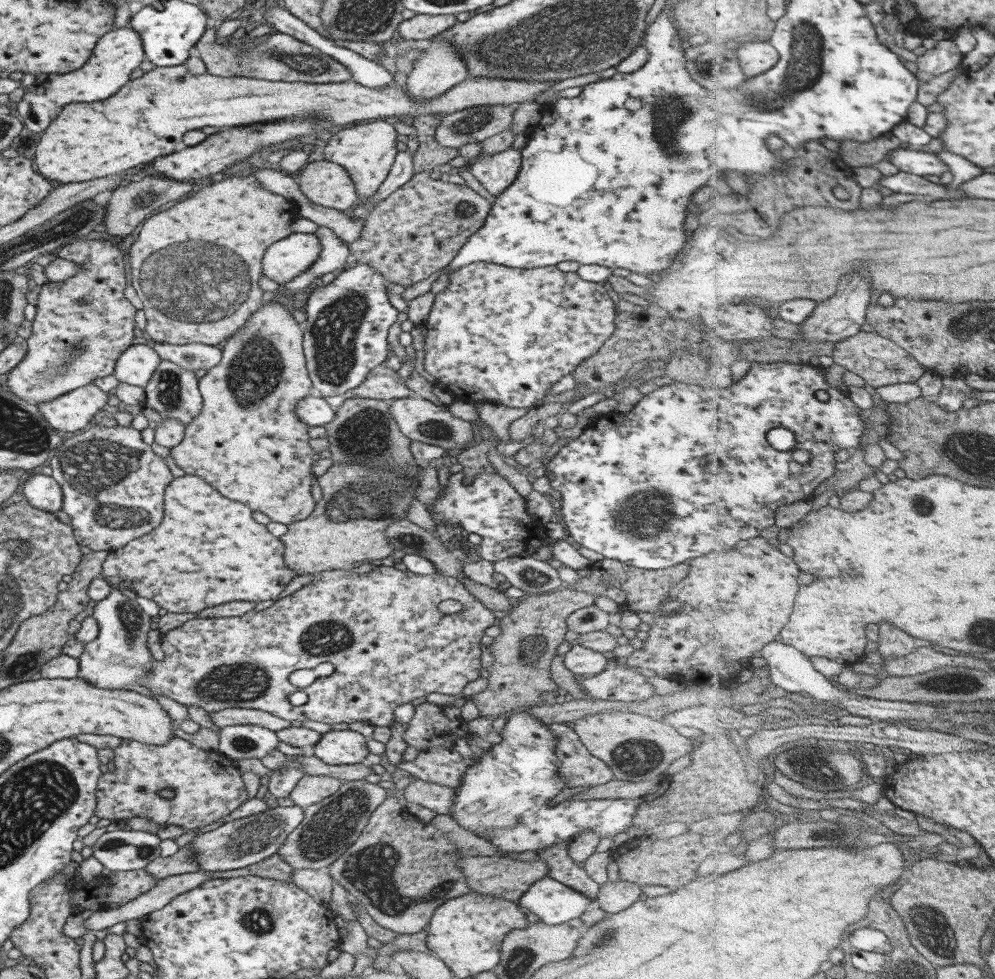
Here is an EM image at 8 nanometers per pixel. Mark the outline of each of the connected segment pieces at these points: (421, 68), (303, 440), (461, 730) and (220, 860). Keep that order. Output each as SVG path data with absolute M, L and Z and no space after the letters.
M433 39L413 61L406 88L415 101L425 101L444 94L468 76L469 70L457 46Z
M279 298L260 305L247 318L244 327L220 346L221 361L199 379L202 410L185 426L181 443L170 451L174 464L186 475L196 475L226 498L266 514L272 522L286 525L308 518L316 506L310 489L312 482L317 480L312 463L318 455L308 444L310 426L295 413L297 402L314 393L306 368L302 327L292 317L290 305L280 302Z
M420 704L415 707L416 714L414 718L408 722L406 732L404 732L404 742L409 746L412 746L418 751L426 751L432 748L451 749L454 745L460 741L460 739L470 736L469 722L462 717L456 720L449 720L443 713L444 708L435 706L434 704Z
M302 807L268 808L266 811L234 821L227 821L210 832L199 833L188 846L197 858L200 871L244 868L277 854L285 838L304 820Z

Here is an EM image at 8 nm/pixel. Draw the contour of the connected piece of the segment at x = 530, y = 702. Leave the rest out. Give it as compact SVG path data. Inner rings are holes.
M564 586L548 593L527 596L506 617L498 619L500 635L494 637L488 646L494 656L494 663L485 671L488 688L471 698L481 717L507 714L518 707L544 705L542 693L546 692L559 700L565 697L551 680L550 663L557 654L556 649L564 642L570 614L594 602L595 598L591 594Z

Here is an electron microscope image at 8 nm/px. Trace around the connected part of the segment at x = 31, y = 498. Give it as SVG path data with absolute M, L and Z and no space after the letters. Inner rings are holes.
M36 471L26 475L21 484L26 501L34 508L52 513L62 508L63 492L53 477Z

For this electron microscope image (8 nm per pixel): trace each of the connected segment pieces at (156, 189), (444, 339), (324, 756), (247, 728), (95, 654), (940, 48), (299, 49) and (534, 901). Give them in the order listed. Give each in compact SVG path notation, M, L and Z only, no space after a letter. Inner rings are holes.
M146 175L140 182L131 182L126 186L119 186L113 191L112 198L106 204L106 214L102 221L102 230L109 234L113 240L122 239L130 235L136 228L151 218L152 214L160 213L160 208L168 202L176 203L178 198L192 194L194 183L192 181L177 181L160 175Z
M485 261L471 263L454 271L452 275L448 275L448 280L449 285L436 294L428 319L423 326L426 340L423 347L425 349L424 366L426 372L434 376L442 387L456 386L460 390L466 390L468 394L482 394L482 396L486 396L484 400L494 400L494 403L500 405L512 408L530 408L542 402L552 384L571 374L585 359L596 354L615 332L615 318L618 309L608 295L608 290L603 283L582 280L577 272L561 272L557 266L532 269L509 268Z
M351 729L325 731L320 742L309 752L326 764L347 765L362 763L370 751L367 738Z
M256 725L226 726L221 729L217 753L228 759L262 759L278 747L277 732Z
M112 589L104 600L98 601L92 610L98 625L97 637L85 645L79 660L78 678L106 690L125 690L142 686L148 680L150 667L155 661L146 647L152 617L135 601L136 595Z
M934 37L927 38L925 45L928 50L916 60L921 84L930 82L936 76L962 66L965 54L958 50L954 39L937 41Z
M274 33L266 41L255 38L243 40L242 47L236 48L229 40L208 44L208 34L202 34L195 44L198 56L205 62L207 72L219 77L248 77L268 79L269 81L305 82L328 84L350 81L352 73L336 59L321 50L284 33Z
M550 876L530 885L518 903L526 912L536 914L540 921L550 926L580 918L586 909L596 906L596 900L587 898L585 894L570 889Z

